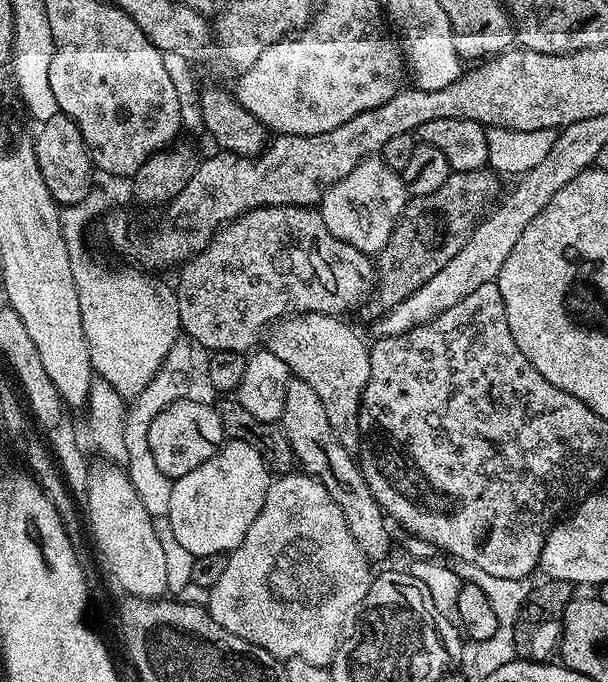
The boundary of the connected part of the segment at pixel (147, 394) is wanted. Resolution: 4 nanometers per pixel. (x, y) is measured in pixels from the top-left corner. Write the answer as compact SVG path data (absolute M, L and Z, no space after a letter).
M175 351L166 354L165 360L154 376L150 378L150 382L146 383L145 389L131 398L124 418L126 471L134 490L138 490L138 498L142 502L142 506L146 506L146 510L153 518L167 517L170 510L173 479L167 477L166 474L162 474L158 470L156 462L154 462L154 456L151 454L150 438L148 437L150 426L154 422L155 416L160 414L164 408L187 397L192 392L190 391L192 388L192 372L188 368L176 368L176 356Z

